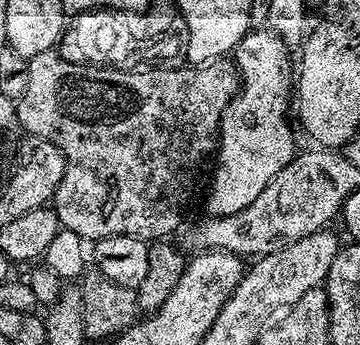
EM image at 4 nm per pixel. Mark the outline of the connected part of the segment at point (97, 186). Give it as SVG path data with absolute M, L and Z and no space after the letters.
M57 51L40 53L28 58L29 70L27 71L27 91L23 91L20 101L17 102L19 123L31 135L47 139L59 152L65 156L65 170L63 179L59 183L57 192L53 194L52 208L57 210L57 218L61 220L62 229L75 231L86 242L96 243L103 237L111 235L127 235L138 237L146 243L158 239L168 238L168 233L173 233L181 225L181 212L185 209L185 200L189 197L189 169L193 169L205 156L212 154L217 148L221 131L221 120L225 109L232 103L233 96L239 88L239 74L236 64L229 59L218 59L204 63L186 64L186 69L179 67L145 67L140 71L126 71L118 67L98 67L84 64L69 63L60 57Z

